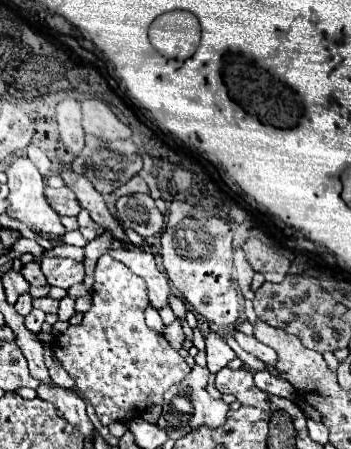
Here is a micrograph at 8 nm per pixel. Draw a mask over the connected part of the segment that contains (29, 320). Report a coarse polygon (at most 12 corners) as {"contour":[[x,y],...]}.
{"contour":[[32,309],[26,327],[38,333],[44,323],[44,311]]}

